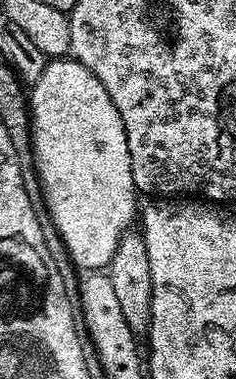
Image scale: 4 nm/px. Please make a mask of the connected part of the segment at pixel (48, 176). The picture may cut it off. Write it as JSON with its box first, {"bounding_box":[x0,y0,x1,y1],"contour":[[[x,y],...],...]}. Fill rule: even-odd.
{"bounding_box":[28,57,136,273],"contour":[[[72,57],[52,59],[47,62],[44,73],[32,85],[28,95],[32,116],[32,142],[34,165],[38,169],[38,180],[42,182],[42,194],[46,197],[46,208],[64,241],[70,261],[75,268],[86,273],[98,273],[109,268],[112,255],[120,237],[131,230],[136,219],[132,181],[132,165],[128,153],[128,141],[124,133],[124,121],[108,97],[108,89],[96,81],[96,77],[84,65]]]}

